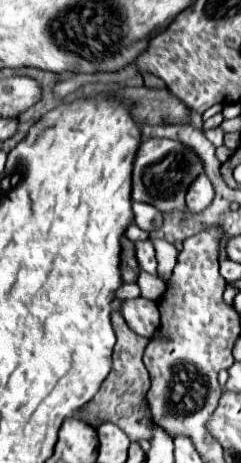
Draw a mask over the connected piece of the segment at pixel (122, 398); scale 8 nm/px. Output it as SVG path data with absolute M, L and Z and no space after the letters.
M118 310L112 314L112 326L114 326L116 338L118 338L116 346L114 346L114 354L112 354L112 360L114 360L112 370L106 376L106 380L102 382L96 396L86 406L82 406L80 410L74 412L74 418L82 420L94 428L104 424L104 422L112 422L122 432L126 432L126 436L134 442L150 440L152 438L152 428L150 428L152 420L150 420L150 410L144 404L144 396L148 392L150 378L148 378L148 372L144 370L144 364L142 364L142 354L144 354L144 346L148 344L148 338L134 334L126 326L126 322Z

